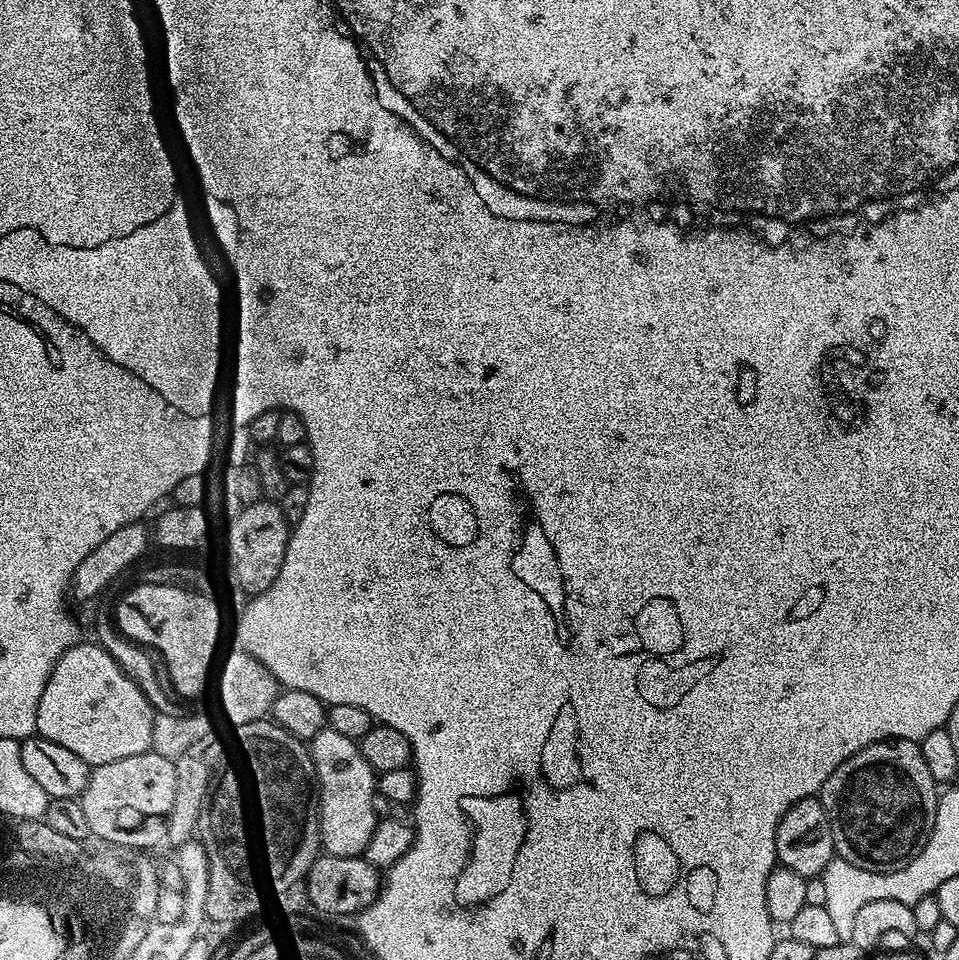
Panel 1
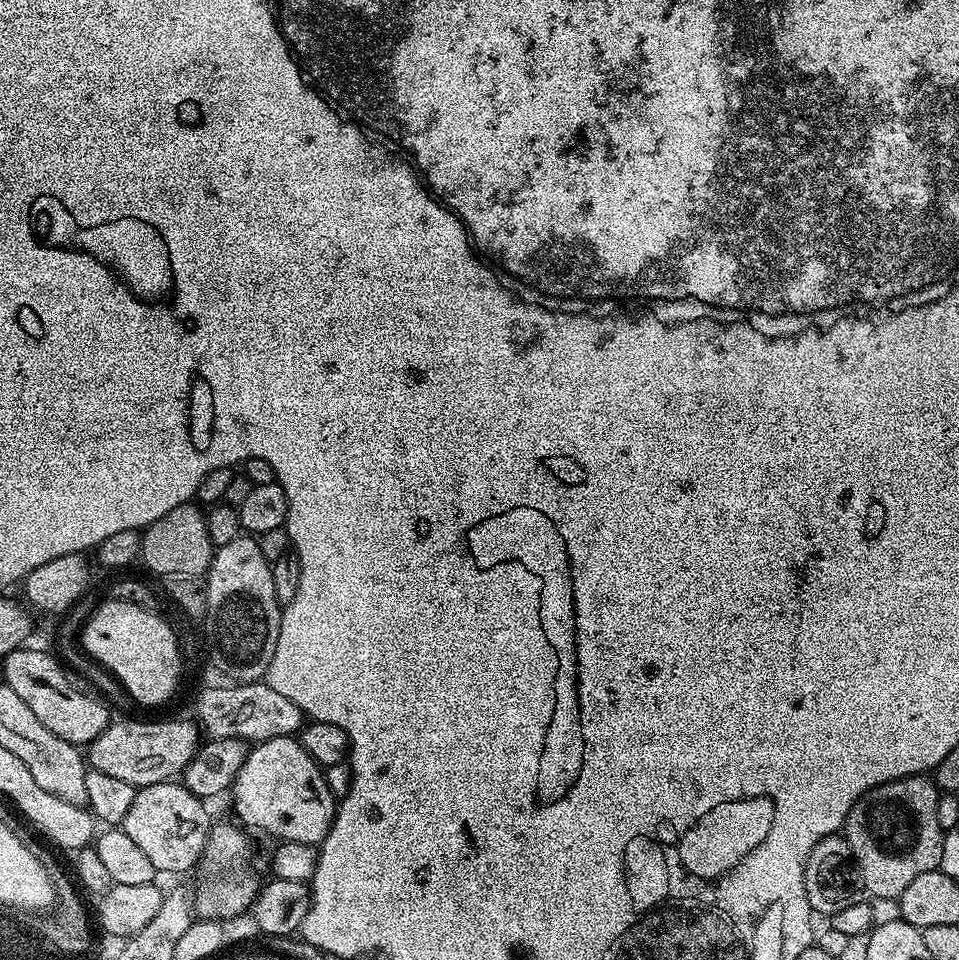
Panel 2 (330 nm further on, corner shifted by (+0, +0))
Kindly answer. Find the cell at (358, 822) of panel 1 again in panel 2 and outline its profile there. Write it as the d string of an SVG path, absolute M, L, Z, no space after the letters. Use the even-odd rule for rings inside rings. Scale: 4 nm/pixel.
M296 736L259 741L249 751L246 762L242 762L242 770L238 770L230 789L231 796L235 819L245 829L269 832L280 842L289 840L313 846L319 846L331 830L338 803L326 786L324 769L306 754Z

